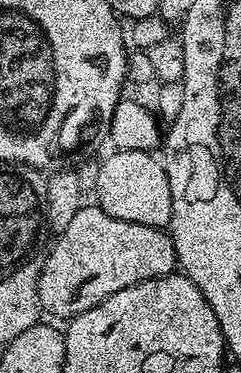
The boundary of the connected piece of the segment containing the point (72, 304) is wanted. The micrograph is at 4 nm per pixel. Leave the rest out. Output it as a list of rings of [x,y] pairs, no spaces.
[[[98,204],[81,206],[54,241],[38,280],[38,300],[41,311],[49,310],[63,320],[102,304],[102,300],[122,292],[122,288],[161,278],[177,269],[172,235],[167,229],[118,220]]]

